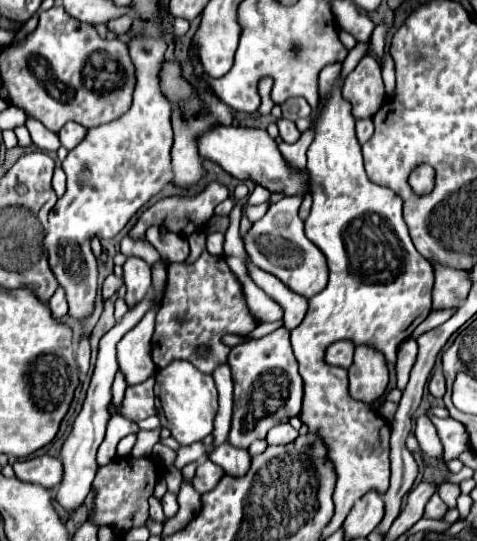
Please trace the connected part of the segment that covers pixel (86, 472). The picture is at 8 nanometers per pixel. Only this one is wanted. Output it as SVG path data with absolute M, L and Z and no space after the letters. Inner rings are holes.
M153 291L147 295L145 301L141 301L139 307L133 307L133 311L129 311L123 321L119 321L111 331L105 333L105 337L101 339L99 343L99 355L97 355L97 365L95 365L95 373L91 377L91 385L87 389L87 397L83 401L83 407L81 407L81 413L77 415L75 423L73 423L73 431L69 433L69 437L65 439L63 447L61 447L61 463L63 463L63 479L59 483L59 489L57 489L57 495L55 495L55 501L67 511L67 513L73 513L77 511L89 489L91 489L91 483L95 479L95 473L97 473L97 461L95 461L95 455L97 455L97 449L99 445L103 443L105 439L105 429L107 429L107 421L109 421L109 411L107 411L107 405L111 401L111 383L113 383L113 377L119 369L117 365L117 355L115 355L115 347L119 343L119 339L129 331L133 329L141 317L147 313L147 309L153 305Z

